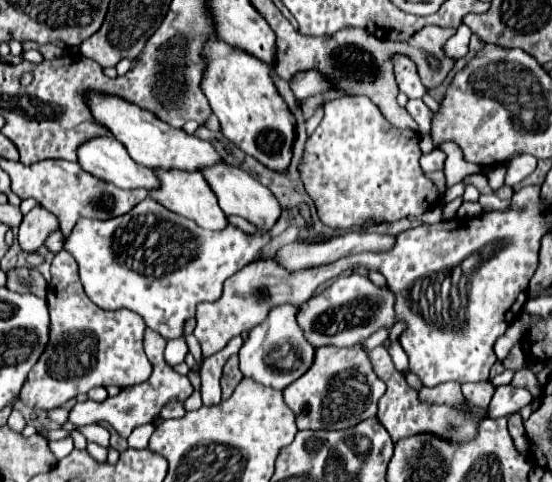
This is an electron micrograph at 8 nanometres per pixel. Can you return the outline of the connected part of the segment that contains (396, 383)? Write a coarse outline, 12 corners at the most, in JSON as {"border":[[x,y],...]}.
{"border":[[385,345],[369,351],[387,391],[377,419],[393,443],[429,435],[467,443],[487,415],[423,403],[395,369]]}

